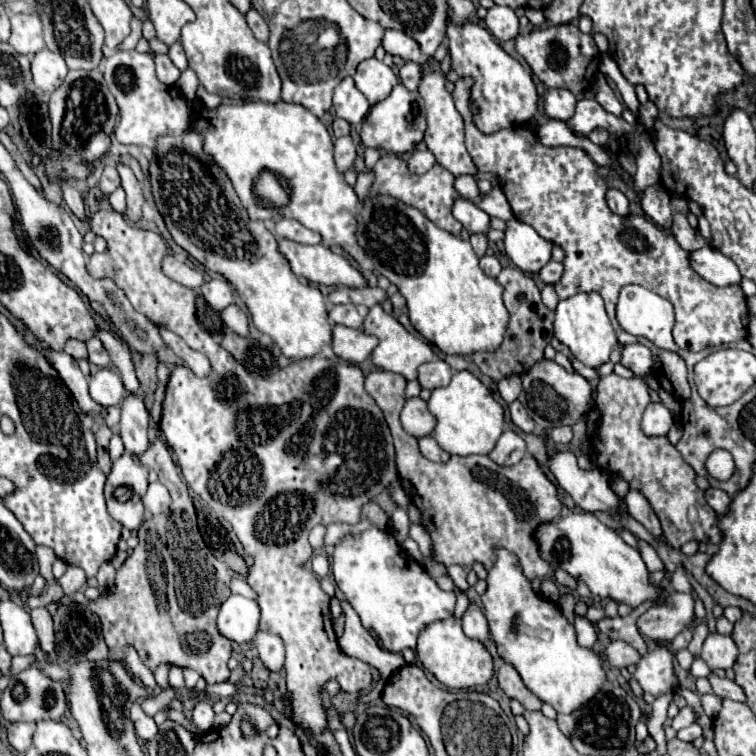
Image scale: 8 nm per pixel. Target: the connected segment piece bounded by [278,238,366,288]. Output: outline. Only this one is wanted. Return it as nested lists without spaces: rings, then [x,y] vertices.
[[[278,238],[278,250],[296,276],[304,276],[314,284],[340,284],[348,288],[366,286],[364,276],[358,270],[354,270],[344,256],[330,252],[330,248],[322,244],[306,246],[286,238]]]

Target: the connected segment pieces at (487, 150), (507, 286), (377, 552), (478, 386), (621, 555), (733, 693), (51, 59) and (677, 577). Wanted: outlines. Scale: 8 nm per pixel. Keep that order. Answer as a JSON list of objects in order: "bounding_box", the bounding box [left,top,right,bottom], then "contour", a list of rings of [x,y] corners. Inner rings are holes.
[{"bounding_box":[452,78,748,352],"contour":[[[460,78],[456,82],[456,90],[452,92],[456,110],[464,118],[466,126],[466,148],[468,154],[472,156],[474,164],[482,172],[492,172],[498,178],[498,184],[502,184],[502,192],[508,198],[508,204],[514,206],[514,216],[516,220],[530,224],[542,238],[550,240],[552,244],[560,244],[566,250],[564,258],[564,276],[562,280],[554,286],[560,298],[570,298],[578,292],[598,292],[604,302],[606,302],[606,312],[610,316],[610,322],[616,330],[618,344],[634,344],[640,342],[650,348],[650,342],[646,338],[632,336],[620,328],[616,322],[616,300],[618,292],[628,286],[628,284],[640,284],[668,302],[672,302],[676,310],[676,326],[674,326],[674,340],[680,348],[688,348],[690,352],[700,352],[708,346],[724,346],[730,342],[738,342],[746,338],[748,334],[748,306],[746,306],[746,296],[740,286],[714,286],[708,280],[704,280],[700,274],[696,274],[690,268],[690,254],[680,248],[676,238],[672,234],[664,234],[658,226],[654,226],[650,220],[644,216],[628,216],[622,218],[614,212],[610,212],[606,204],[606,182],[604,178],[596,172],[596,164],[588,158],[588,154],[580,148],[546,148],[538,142],[536,132],[530,128],[522,126],[512,126],[494,134],[482,134],[472,120],[472,112],[468,108],[468,98],[470,98],[470,86],[472,80]],[[574,232],[582,232],[578,240],[574,240]]]},{"bounding_box":[472,268,554,380],"contour":[[[504,268],[496,280],[504,286],[504,304],[510,312],[510,326],[502,346],[496,352],[472,354],[472,362],[482,370],[482,374],[490,376],[492,380],[500,380],[510,374],[522,376],[524,372],[528,372],[528,368],[532,368],[536,360],[544,358],[544,348],[554,338],[554,312],[542,304],[536,282],[530,276],[526,276],[520,268]]]},{"bounding_box":[332,526,456,652],"contour":[[[372,526],[358,538],[347,535],[332,554],[332,574],[338,588],[360,616],[362,626],[372,628],[390,652],[416,648],[420,630],[436,620],[450,618],[456,604],[454,592],[440,590],[428,572],[418,562],[408,562],[398,548],[390,530]]]},{"bounding_box":[428,372,504,456],"contour":[[[456,372],[448,386],[432,390],[428,410],[438,420],[432,436],[442,450],[454,456],[490,454],[504,428],[502,406],[492,398],[490,390],[472,372]]]},{"bounding_box":[534,512,668,608],"contour":[[[570,512],[558,520],[544,522],[534,530],[534,540],[538,542],[542,560],[582,580],[594,596],[614,598],[616,602],[626,602],[632,608],[646,600],[660,602],[668,596],[668,592],[664,592],[662,598],[658,598],[658,588],[648,582],[648,570],[640,552],[624,544],[624,540],[614,530],[604,526],[594,514]]]},{"bounding_box":[708,674,744,702],"contour":[[[710,674],[708,676],[710,684],[712,684],[712,690],[716,696],[720,698],[730,698],[730,700],[738,700],[738,702],[744,702],[744,692],[740,692],[740,686],[734,684],[732,680],[728,678],[718,678],[716,674]]]},{"bounding_box":[32,50,66,92],"contour":[[[40,50],[32,58],[32,76],[36,88],[44,92],[54,92],[66,78],[66,62],[60,54],[50,50]]]},{"bounding_box":[670,568,692,594],"contour":[[[676,568],[676,572],[672,574],[670,584],[672,584],[672,588],[674,588],[676,592],[688,592],[688,594],[692,592],[692,586],[690,586],[686,574],[684,574],[684,568]]]}]

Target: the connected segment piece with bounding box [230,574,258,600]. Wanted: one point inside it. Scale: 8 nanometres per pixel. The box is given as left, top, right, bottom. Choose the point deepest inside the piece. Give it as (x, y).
(239, 586)

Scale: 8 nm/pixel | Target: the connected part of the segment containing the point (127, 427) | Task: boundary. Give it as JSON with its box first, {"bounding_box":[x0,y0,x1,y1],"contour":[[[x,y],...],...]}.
{"bounding_box":[120,394,148,458],"contour":[[[126,394],[122,400],[122,418],[120,418],[120,436],[124,442],[124,450],[132,458],[140,458],[148,450],[148,410],[138,396]]]}

